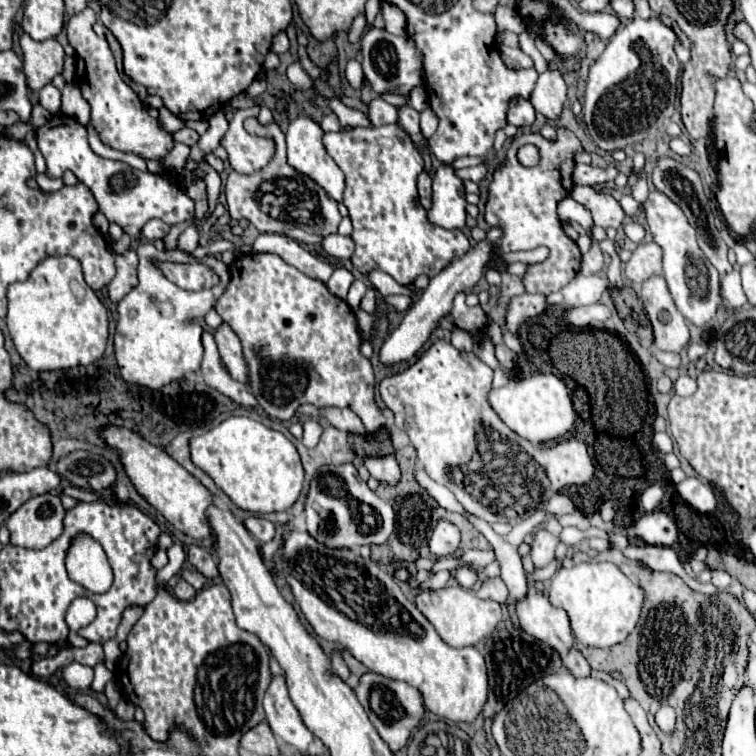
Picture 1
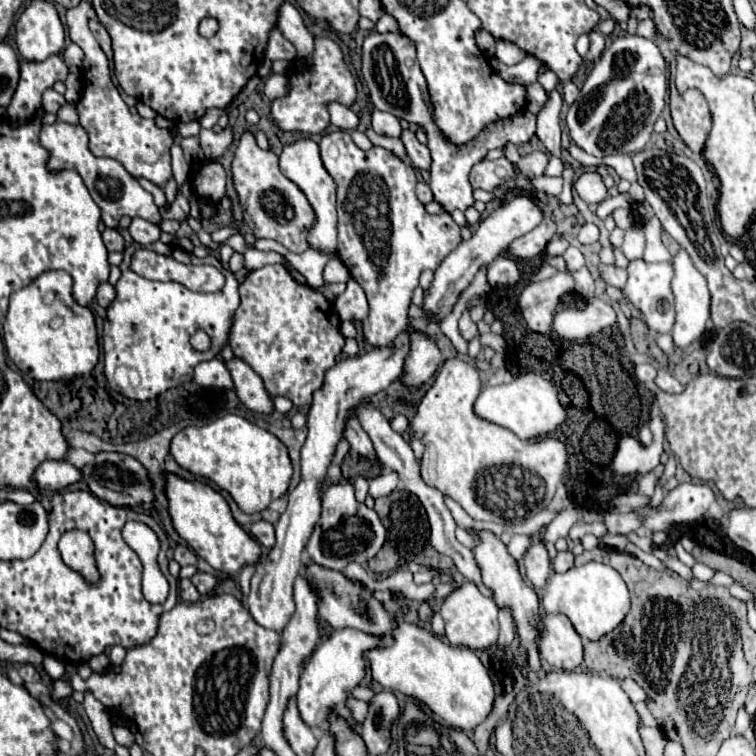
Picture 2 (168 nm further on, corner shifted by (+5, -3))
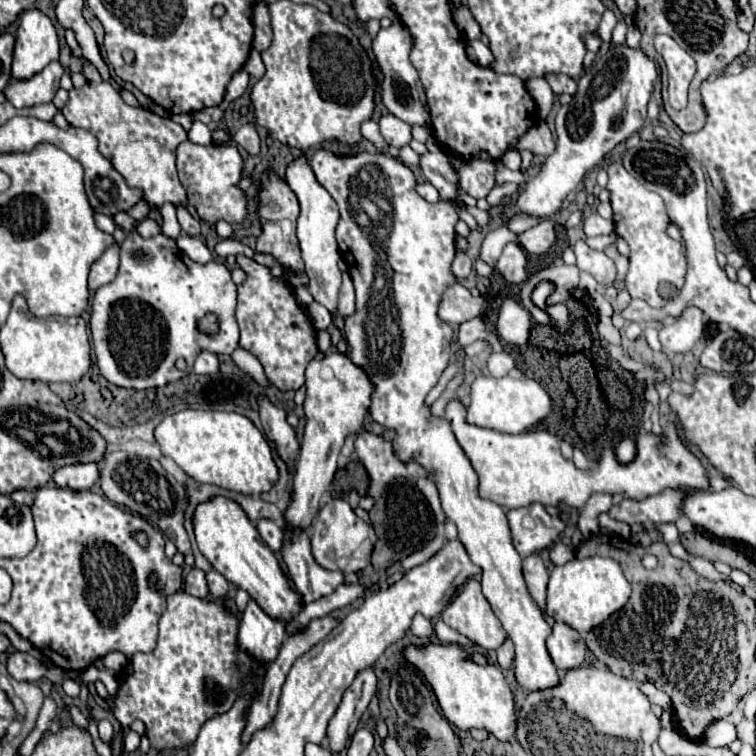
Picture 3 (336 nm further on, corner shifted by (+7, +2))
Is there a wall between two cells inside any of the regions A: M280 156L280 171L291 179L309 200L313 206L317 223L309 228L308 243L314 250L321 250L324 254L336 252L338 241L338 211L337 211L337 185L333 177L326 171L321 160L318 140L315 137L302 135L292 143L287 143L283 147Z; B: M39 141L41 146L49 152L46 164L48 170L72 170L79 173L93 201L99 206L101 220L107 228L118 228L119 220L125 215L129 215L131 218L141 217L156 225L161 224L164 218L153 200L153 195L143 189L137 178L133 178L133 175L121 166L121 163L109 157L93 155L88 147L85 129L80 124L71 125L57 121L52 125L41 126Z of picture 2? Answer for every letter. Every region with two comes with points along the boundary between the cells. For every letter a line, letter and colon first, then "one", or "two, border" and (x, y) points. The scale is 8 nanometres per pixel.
A: one
B: one

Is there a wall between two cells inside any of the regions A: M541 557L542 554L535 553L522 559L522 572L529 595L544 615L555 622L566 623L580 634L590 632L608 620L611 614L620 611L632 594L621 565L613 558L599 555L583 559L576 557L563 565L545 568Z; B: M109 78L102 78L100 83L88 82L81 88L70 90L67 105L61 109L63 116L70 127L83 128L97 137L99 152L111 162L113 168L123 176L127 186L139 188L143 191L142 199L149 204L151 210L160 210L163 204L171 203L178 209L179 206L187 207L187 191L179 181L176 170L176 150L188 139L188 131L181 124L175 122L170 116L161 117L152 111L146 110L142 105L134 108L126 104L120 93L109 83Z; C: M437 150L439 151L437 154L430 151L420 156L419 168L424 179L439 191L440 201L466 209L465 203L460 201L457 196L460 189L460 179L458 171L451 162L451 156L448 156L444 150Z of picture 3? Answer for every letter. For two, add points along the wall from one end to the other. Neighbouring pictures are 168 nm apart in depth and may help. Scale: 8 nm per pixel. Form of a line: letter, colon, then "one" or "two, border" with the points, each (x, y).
A: two, border (550, 568), (545, 590), (544, 611)
B: one
C: one

